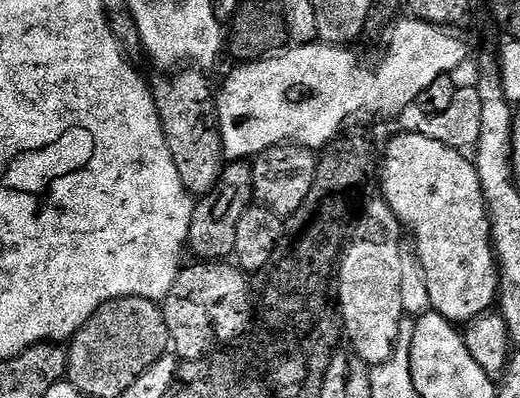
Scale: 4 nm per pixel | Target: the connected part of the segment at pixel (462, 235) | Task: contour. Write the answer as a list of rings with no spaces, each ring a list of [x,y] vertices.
[[[413,131],[413,133],[404,133],[401,137],[396,137],[388,145],[388,150],[382,153],[382,173],[384,169],[384,193],[383,200],[388,202],[388,206],[394,211],[394,215],[400,220],[401,226],[412,228],[412,237],[416,240],[414,252],[420,259],[420,265],[424,269],[426,275],[426,287],[430,291],[430,303],[432,309],[437,313],[441,313],[447,321],[453,323],[471,323],[478,317],[483,317],[489,312],[488,309],[497,304],[498,294],[500,291],[500,267],[496,264],[496,252],[492,250],[492,221],[488,217],[488,205],[484,202],[484,192],[482,191],[482,183],[476,174],[476,166],[471,160],[468,161],[463,152],[459,149],[451,149],[442,143],[438,143],[438,139],[430,139],[424,133]]]

